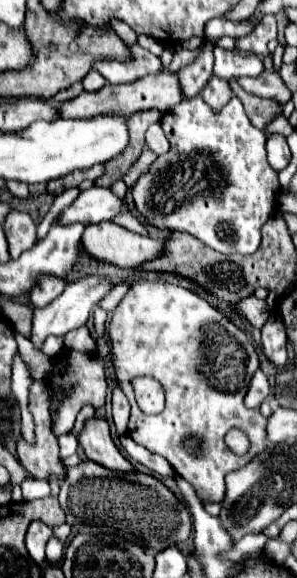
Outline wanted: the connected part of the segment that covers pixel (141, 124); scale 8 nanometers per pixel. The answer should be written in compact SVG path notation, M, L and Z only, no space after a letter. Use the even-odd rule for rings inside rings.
M145 110L145 112L137 112L129 118L129 148L123 152L123 156L119 156L115 162L119 162L119 168L127 168L137 162L137 158L141 156L141 150L145 146L145 132L153 122L161 120L161 112L159 110Z

